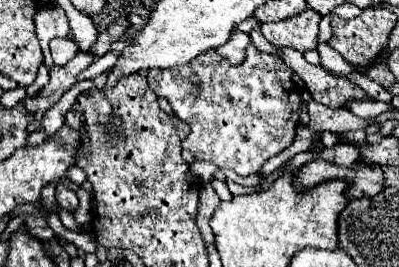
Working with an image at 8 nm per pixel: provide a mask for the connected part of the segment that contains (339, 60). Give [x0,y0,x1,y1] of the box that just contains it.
[317,43,353,75]

